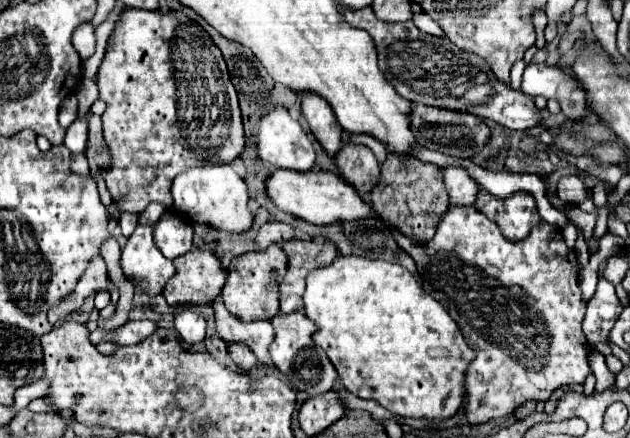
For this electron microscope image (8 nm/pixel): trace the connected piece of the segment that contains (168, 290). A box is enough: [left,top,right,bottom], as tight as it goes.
[163,249,225,307]

